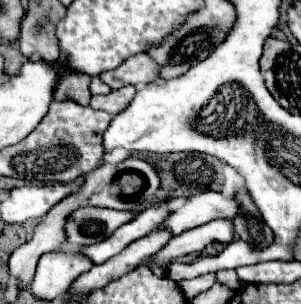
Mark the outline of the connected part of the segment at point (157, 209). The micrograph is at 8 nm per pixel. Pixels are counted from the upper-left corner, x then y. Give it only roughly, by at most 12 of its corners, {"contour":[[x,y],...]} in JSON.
{"contour":[[168,200],[142,210],[104,242],[82,248],[102,264],[170,216]]}

